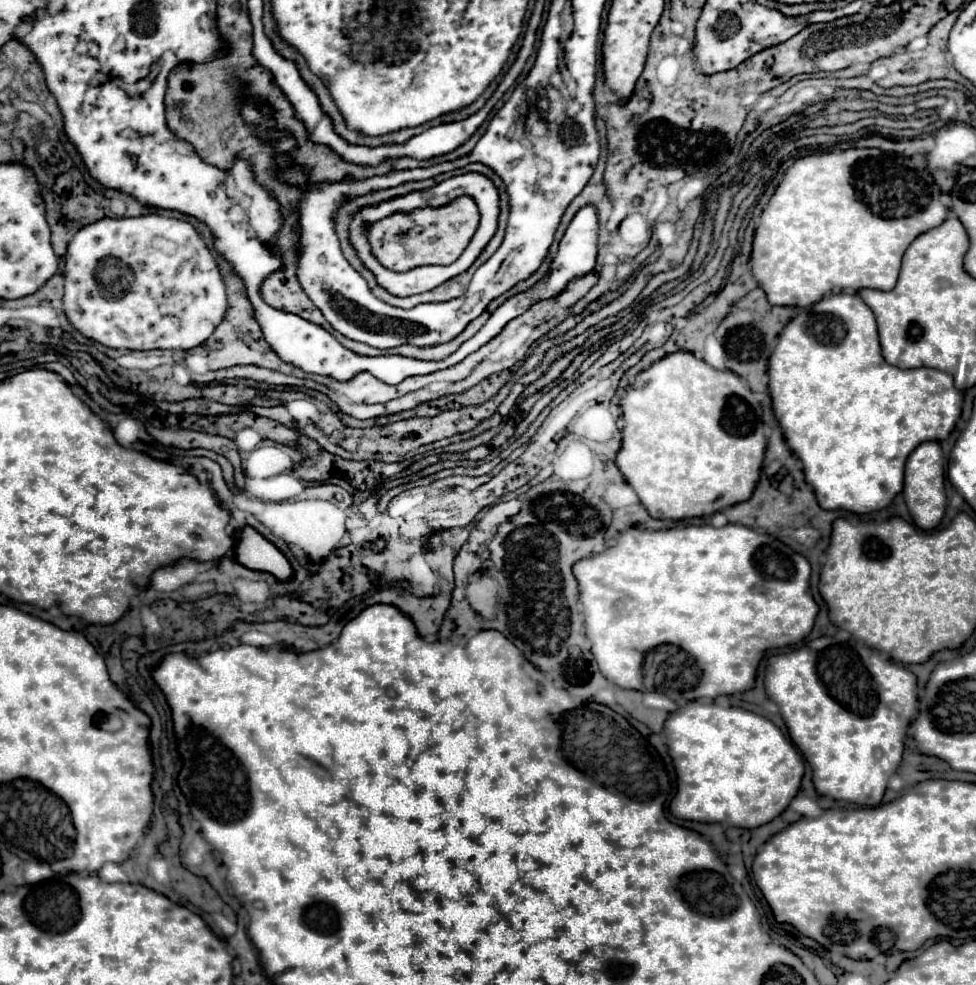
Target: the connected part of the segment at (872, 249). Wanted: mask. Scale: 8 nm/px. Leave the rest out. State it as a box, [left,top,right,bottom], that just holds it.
[752,149,948,307]

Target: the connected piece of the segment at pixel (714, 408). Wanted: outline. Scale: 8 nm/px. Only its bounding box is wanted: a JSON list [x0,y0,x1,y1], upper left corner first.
[616,351,766,519]

